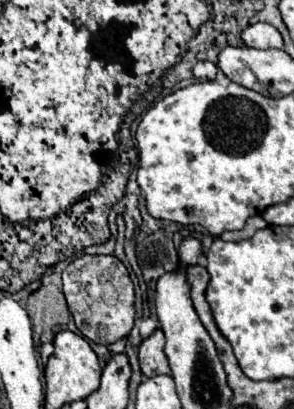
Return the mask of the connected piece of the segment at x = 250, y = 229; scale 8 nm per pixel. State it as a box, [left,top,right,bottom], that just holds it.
[220,216,268,242]

